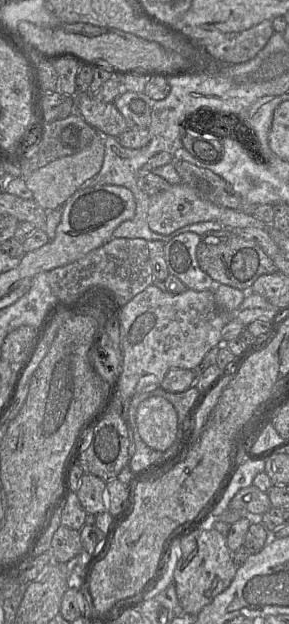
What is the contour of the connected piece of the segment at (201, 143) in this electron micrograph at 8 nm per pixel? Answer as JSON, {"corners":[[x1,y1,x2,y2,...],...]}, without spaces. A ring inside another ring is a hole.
{"corners":[[198,109,183,122,183,136,181,145,196,159,214,164,223,157,222,137,213,134,198,133,197,119,203,114,203,109]]}

